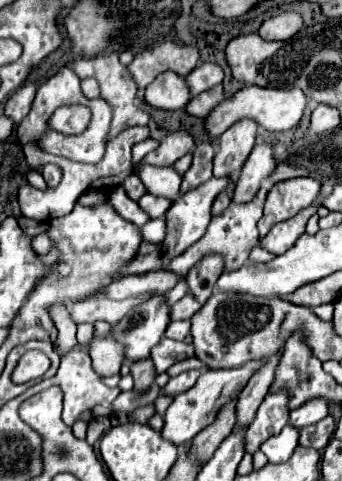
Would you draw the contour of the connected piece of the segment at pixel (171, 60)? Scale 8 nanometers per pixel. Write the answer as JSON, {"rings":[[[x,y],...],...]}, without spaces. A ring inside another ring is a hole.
{"rings":[[[160,43],[154,49],[146,49],[134,57],[134,61],[128,65],[128,71],[138,85],[138,89],[144,89],[146,85],[156,79],[156,75],[164,71],[174,71],[180,77],[186,77],[198,63],[200,55],[194,47],[184,47],[176,43]]]}

